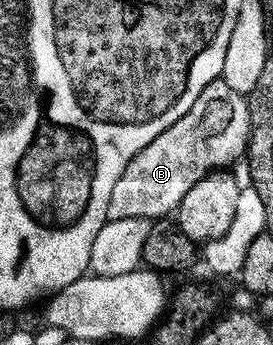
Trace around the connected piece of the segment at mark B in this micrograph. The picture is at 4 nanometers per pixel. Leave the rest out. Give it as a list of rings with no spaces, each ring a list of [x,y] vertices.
[[[223,79],[211,81],[194,99],[194,107],[178,119],[162,135],[158,135],[122,171],[118,183],[114,185],[114,192],[110,195],[110,207],[108,208],[108,220],[114,219],[146,219],[155,222],[156,217],[164,217],[175,214],[176,208],[186,199],[186,193],[204,176],[213,170],[223,170],[225,167],[232,167],[236,160],[247,154],[248,146],[252,139],[252,124],[250,123],[250,111],[248,110],[248,99],[245,94],[234,91]]]

